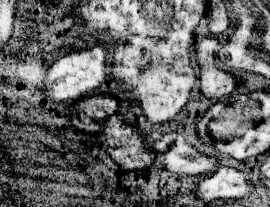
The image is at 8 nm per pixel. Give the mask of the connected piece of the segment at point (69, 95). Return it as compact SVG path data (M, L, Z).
M93 46L61 56L47 70L47 76L41 84L43 94L55 102L77 100L85 94L93 94L107 78L105 56L105 46Z

